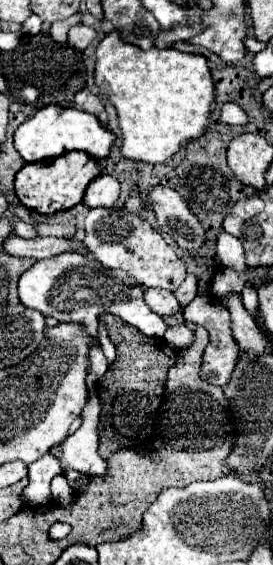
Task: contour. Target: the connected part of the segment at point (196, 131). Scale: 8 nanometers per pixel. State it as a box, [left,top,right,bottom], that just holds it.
[94,30,214,164]

